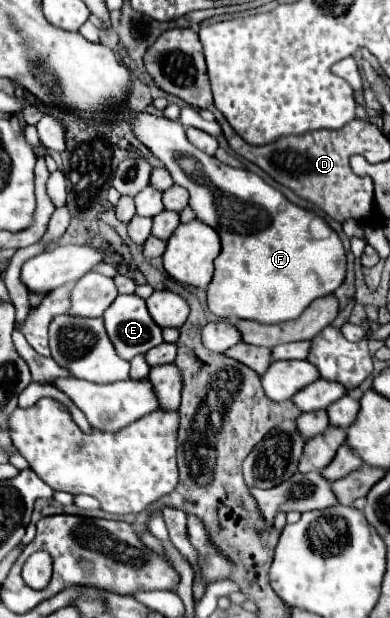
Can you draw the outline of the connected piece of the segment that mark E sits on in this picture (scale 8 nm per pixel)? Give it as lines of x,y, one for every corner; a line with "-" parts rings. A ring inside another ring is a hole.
118,295
104,313
104,325
118,355
126,361
164,341
162,329
154,323
146,301
138,295

